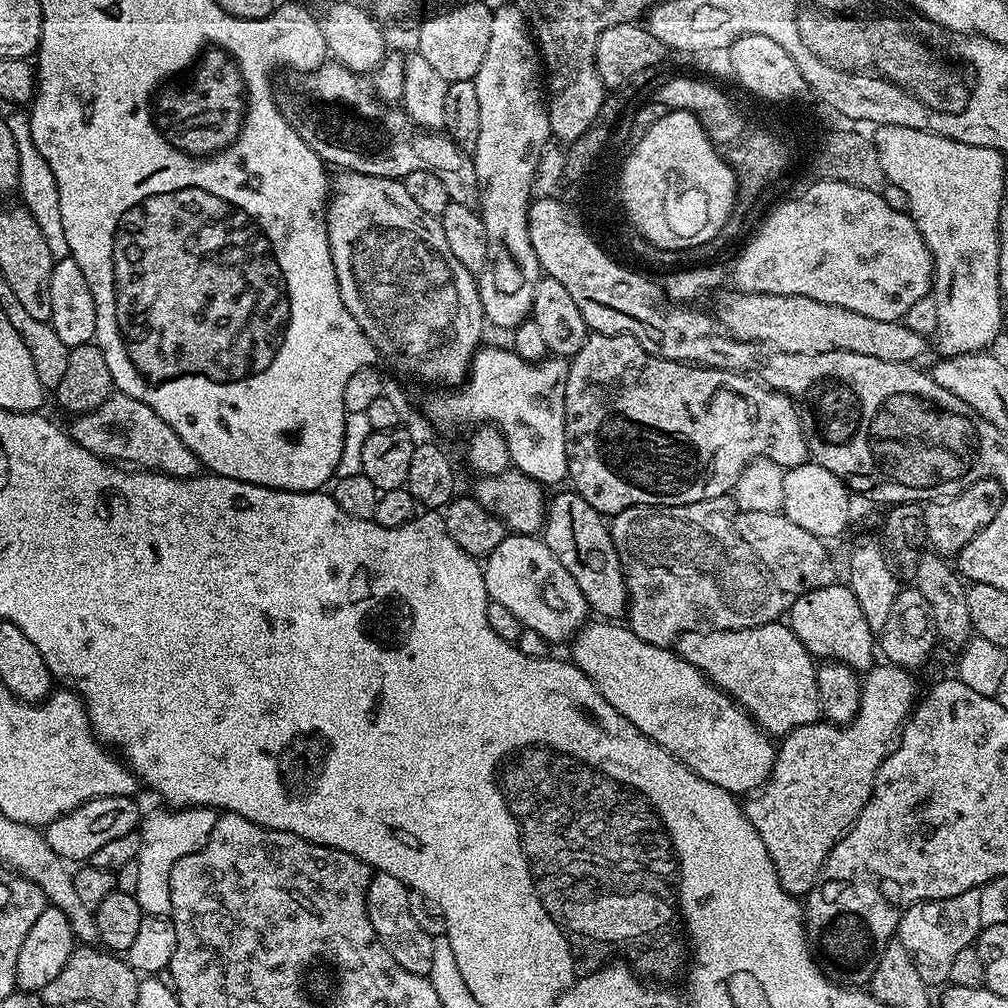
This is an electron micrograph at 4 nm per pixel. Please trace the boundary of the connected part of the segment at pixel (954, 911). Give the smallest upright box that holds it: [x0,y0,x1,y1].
[897,888,983,988]

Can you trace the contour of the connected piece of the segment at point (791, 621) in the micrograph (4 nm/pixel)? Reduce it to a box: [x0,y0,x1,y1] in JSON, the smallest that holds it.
[786,582,878,670]

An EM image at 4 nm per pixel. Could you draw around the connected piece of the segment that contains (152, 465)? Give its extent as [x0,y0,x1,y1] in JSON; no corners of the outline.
[70,391,202,480]

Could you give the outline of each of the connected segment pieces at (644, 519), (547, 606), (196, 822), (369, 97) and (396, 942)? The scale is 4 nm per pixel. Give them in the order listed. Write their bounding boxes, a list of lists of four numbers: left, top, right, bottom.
[[611,496,786,648],[482,534,590,642],[136,806,218,900],[278,62,480,209],[366,872,434,976]]

